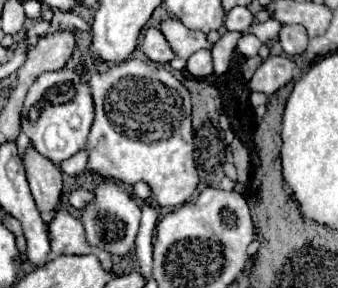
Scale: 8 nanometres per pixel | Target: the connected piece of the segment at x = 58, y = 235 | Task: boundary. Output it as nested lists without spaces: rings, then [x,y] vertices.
[[[58,209],[54,221],[48,225],[50,233],[50,247],[52,253],[58,255],[96,255],[106,271],[114,269],[114,259],[110,253],[104,253],[100,249],[92,249],[84,241],[84,227],[82,223],[72,217],[66,209]]]

